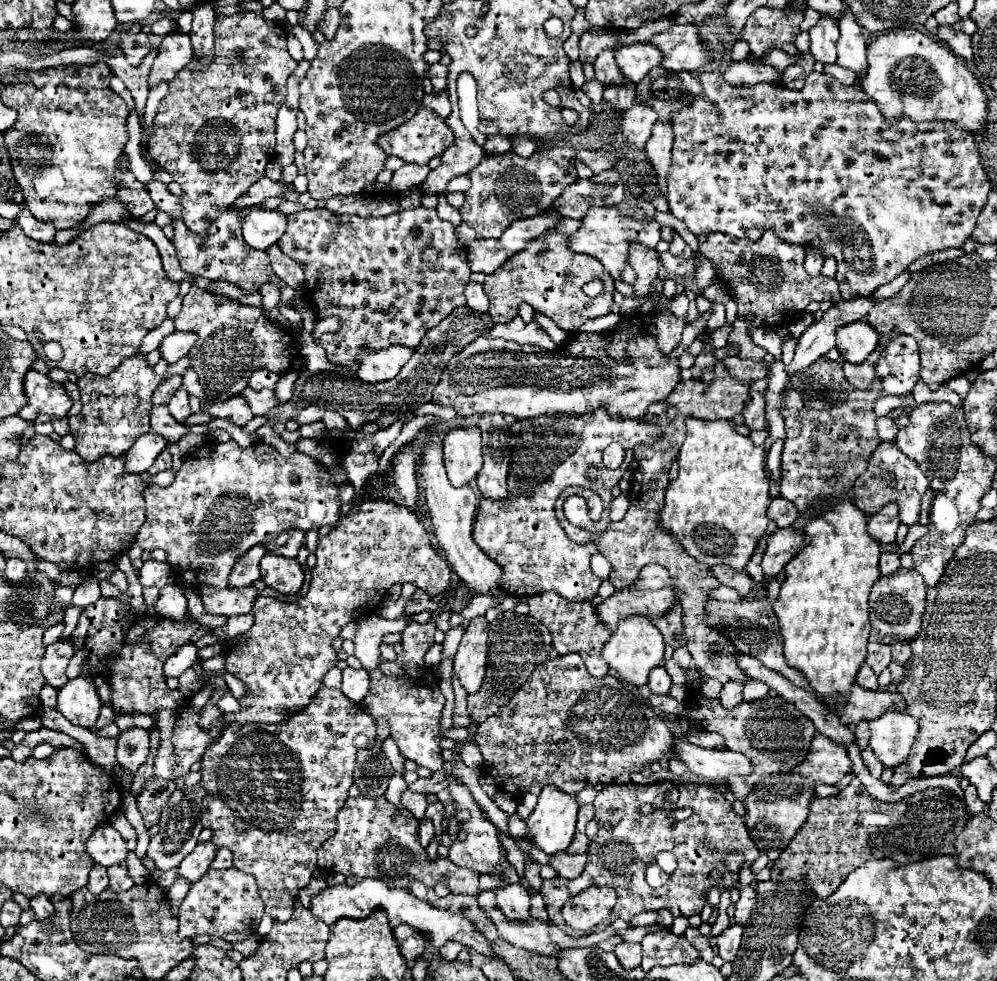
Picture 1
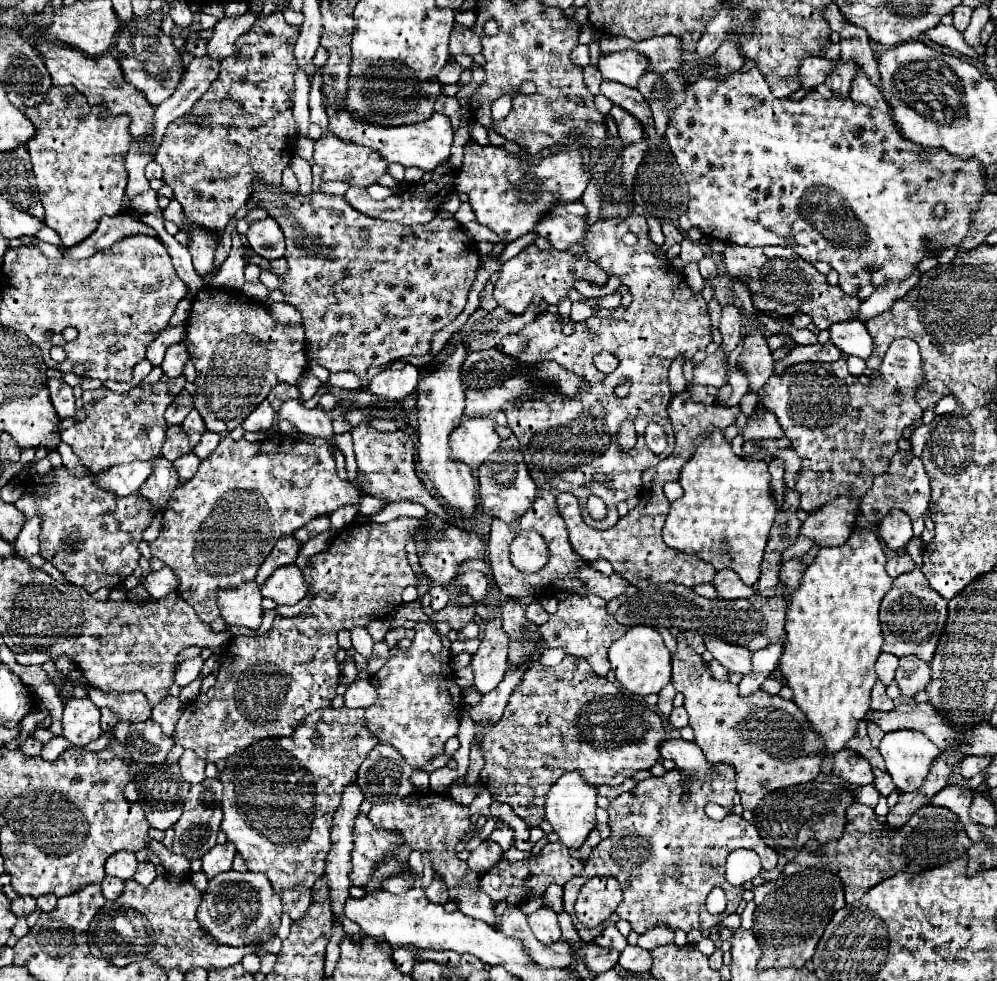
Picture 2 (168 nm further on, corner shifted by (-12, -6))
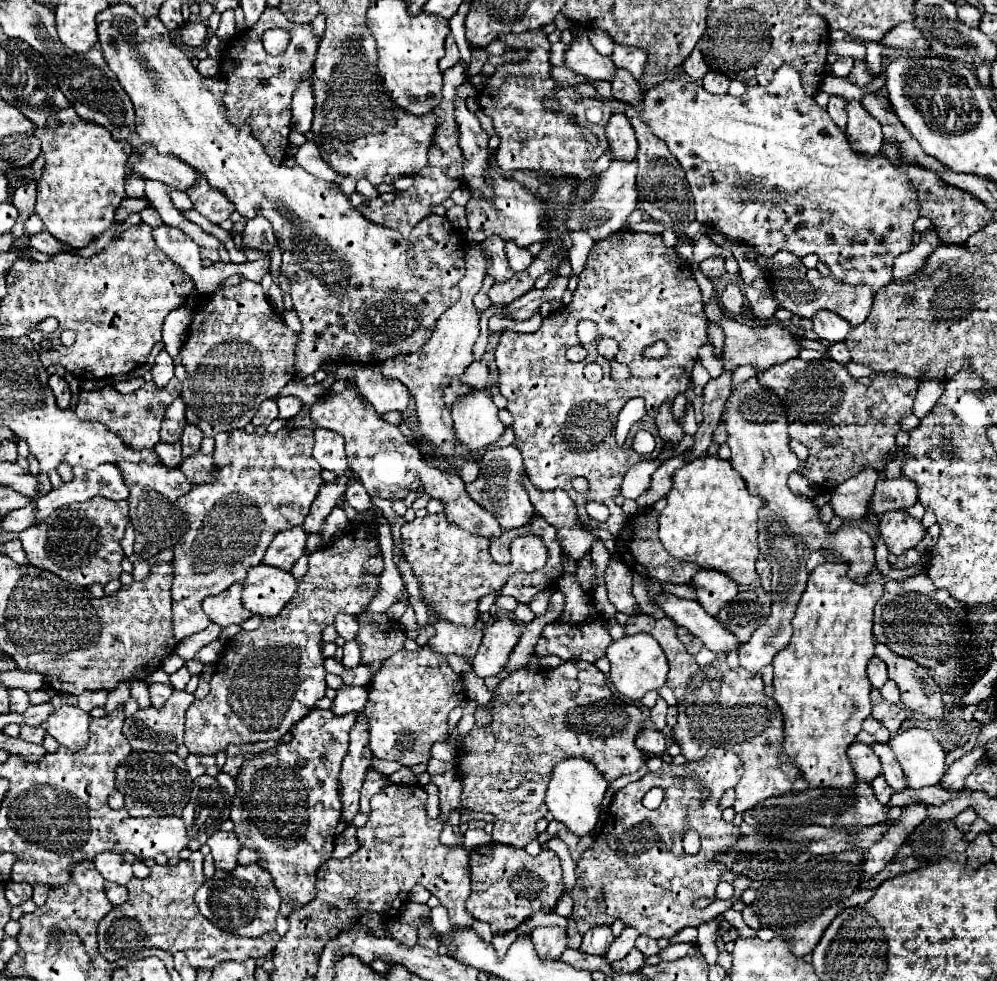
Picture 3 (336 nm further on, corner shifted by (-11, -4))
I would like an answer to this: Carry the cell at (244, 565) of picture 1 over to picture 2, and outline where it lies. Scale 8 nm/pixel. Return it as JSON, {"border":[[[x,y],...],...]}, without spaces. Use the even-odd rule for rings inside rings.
{"border":[[[293,536],[281,538],[281,540],[275,544],[275,548],[271,550],[269,558],[265,558],[265,562],[261,564],[255,582],[257,582],[257,584],[265,582],[265,578],[269,578],[269,574],[271,574],[273,570],[277,570],[277,566],[295,564],[295,558],[297,558],[299,550],[301,550],[301,546],[299,546],[299,542],[297,542]]]}

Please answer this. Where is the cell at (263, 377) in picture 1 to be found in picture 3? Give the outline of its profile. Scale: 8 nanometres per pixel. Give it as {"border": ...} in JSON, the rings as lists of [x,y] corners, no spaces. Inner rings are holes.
{"border":[[[278,396],[276,404],[280,408],[280,418],[284,418],[284,420],[294,418],[302,408],[302,402],[296,396]]]}

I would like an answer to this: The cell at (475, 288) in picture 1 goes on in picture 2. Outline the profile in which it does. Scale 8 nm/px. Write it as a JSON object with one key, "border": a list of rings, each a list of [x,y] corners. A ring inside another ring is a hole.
{"border":[[[487,282],[485,288],[483,288],[483,292],[479,294],[479,306],[485,308],[485,310],[489,310],[489,312],[497,306],[497,302],[493,298],[493,284],[491,282]]]}

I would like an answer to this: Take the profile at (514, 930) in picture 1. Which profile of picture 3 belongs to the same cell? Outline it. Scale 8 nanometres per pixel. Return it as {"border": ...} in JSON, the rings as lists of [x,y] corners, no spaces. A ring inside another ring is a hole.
{"border":[[[624,928],[622,934],[620,934],[618,938],[614,938],[614,942],[610,944],[610,948],[608,948],[608,952],[604,954],[604,958],[606,958],[610,964],[616,962],[616,960],[620,960],[620,958],[624,958],[624,956],[634,948],[636,938],[638,938],[638,932],[636,932],[634,928]]]}

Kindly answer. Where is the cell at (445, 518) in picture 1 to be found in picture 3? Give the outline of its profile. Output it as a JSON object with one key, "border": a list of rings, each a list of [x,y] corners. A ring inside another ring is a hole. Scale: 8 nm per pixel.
{"border":[[[470,244],[466,250],[466,274],[460,280],[462,296],[460,300],[438,318],[436,330],[432,338],[414,354],[394,356],[380,364],[380,372],[398,378],[404,382],[414,398],[416,412],[418,412],[418,428],[426,444],[432,448],[436,460],[444,462],[446,466],[456,466],[456,440],[450,410],[444,404],[444,388],[452,382],[452,378],[460,378],[470,362],[474,362],[474,344],[480,334],[480,312],[474,306],[474,294],[480,290],[482,280],[486,278],[486,256],[480,250],[480,244]]]}

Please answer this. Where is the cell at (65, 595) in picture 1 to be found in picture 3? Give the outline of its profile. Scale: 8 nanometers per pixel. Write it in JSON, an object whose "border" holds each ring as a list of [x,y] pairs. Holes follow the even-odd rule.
{"border":[[[98,496],[82,504],[56,508],[42,524],[20,532],[20,540],[32,566],[48,570],[70,584],[104,586],[110,580],[118,580],[122,574],[122,560],[126,558],[122,538],[128,522],[128,500],[112,502]]]}

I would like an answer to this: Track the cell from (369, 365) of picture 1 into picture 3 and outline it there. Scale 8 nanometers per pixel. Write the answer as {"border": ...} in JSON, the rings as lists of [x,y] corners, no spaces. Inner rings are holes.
{"border":[[[354,366],[354,370],[356,370],[354,384],[358,386],[360,394],[364,394],[372,402],[378,414],[406,410],[410,392],[408,388],[404,388],[404,384],[400,384],[400,380],[384,376],[376,366]]]}

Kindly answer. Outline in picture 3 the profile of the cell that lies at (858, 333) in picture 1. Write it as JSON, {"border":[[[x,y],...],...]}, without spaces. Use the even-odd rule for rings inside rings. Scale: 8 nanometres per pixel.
{"border":[[[820,310],[812,318],[812,322],[814,322],[814,332],[818,334],[818,338],[828,342],[844,342],[848,332],[852,330],[852,326],[844,318],[826,310]]]}

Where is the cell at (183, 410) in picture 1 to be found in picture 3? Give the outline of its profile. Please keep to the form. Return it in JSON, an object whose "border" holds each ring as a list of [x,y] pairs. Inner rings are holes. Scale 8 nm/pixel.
{"border":[[[186,424],[184,432],[182,432],[182,438],[180,438],[180,444],[182,444],[182,456],[188,458],[188,456],[196,454],[198,448],[200,448],[202,438],[204,438],[204,434],[200,432],[200,428],[196,428],[196,426],[192,426],[192,424]]]}

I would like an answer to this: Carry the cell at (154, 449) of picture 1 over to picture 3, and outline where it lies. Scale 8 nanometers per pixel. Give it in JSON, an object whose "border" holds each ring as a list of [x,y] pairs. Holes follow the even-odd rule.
{"border":[[[102,464],[94,470],[74,468],[74,480],[50,490],[46,496],[36,500],[36,522],[46,520],[52,510],[72,502],[86,502],[94,496],[104,496],[110,500],[126,500],[128,488],[124,476],[116,464]]]}

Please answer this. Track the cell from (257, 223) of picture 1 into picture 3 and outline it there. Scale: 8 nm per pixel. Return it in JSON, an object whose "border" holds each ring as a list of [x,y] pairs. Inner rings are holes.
{"border":[[[250,218],[246,222],[242,236],[244,236],[244,246],[250,246],[264,254],[272,252],[276,246],[276,236],[266,218]]]}

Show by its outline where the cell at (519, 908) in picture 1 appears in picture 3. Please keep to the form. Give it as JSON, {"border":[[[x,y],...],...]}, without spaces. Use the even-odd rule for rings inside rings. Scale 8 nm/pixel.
{"border":[[[538,926],[532,930],[532,942],[540,958],[558,960],[562,950],[568,946],[566,942],[566,930],[560,926]]]}

